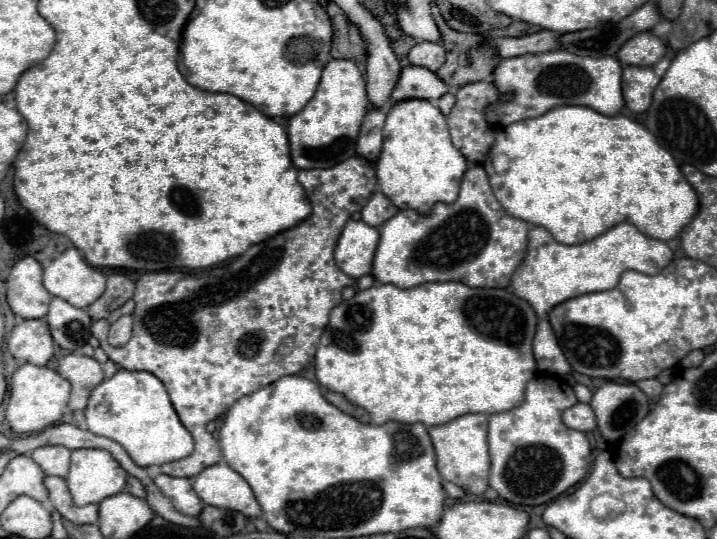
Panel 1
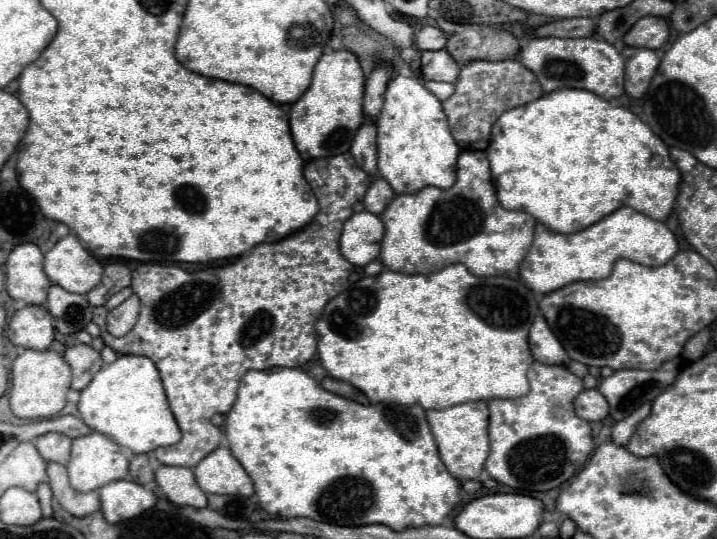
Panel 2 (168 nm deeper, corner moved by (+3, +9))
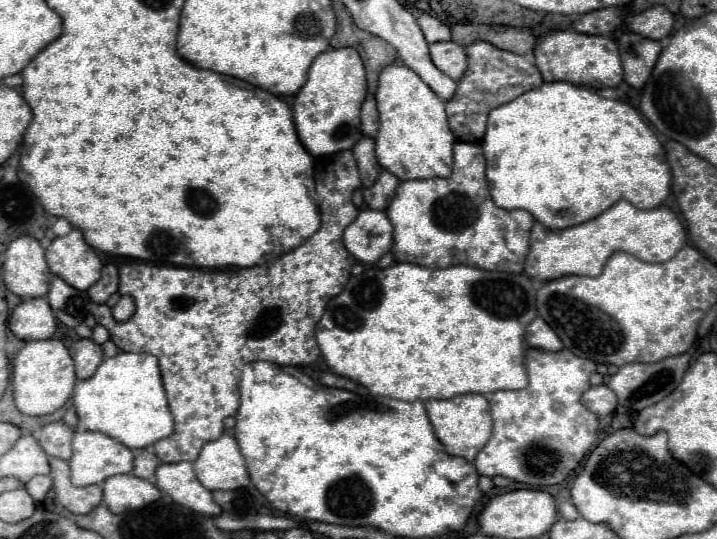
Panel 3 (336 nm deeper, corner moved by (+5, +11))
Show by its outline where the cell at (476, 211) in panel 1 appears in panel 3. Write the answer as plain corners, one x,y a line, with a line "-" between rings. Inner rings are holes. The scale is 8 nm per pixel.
455,143
451,177
399,183
385,213
395,233
391,247
395,261
411,261
415,265
427,265
429,269
451,265
475,265
477,269
523,273
523,263
529,253
529,233
535,219
531,217
531,213
523,209
507,211
493,203
485,179
485,157
479,143

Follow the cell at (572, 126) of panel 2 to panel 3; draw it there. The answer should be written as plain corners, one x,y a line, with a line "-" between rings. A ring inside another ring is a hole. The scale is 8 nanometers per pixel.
565,81
543,83
539,89
493,109
487,121
483,153
493,201
503,209
525,209
549,229
585,223
621,199
637,209
653,209
669,195
671,187
665,151
641,113
623,101
605,99
587,87

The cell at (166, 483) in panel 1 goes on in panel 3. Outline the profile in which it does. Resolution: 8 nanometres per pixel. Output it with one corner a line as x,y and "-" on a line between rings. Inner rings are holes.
161,463
157,467
157,487
165,491
175,503
203,515
219,515
221,507
213,501
211,491
207,491
195,477
193,465
181,463

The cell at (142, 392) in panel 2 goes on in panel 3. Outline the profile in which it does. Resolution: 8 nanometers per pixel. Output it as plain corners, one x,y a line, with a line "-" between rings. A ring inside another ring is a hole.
117,353
115,357
103,359
103,363
97,367
95,375
85,381
75,383
75,395
73,395
73,405
77,409
79,421
85,429
89,431
99,431
107,433
109,437
115,437
119,443
127,445
129,449
143,449
159,439
165,439
173,433
173,417
167,405
165,389
161,383
161,373
157,359
147,353

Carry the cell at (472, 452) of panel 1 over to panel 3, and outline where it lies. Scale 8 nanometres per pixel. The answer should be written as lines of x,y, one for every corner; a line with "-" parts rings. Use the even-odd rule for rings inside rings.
471,393
471,395
459,395
447,401
427,401
425,409
429,413
433,431
437,439
443,443
445,451
453,457
463,457
467,461
473,461
483,449
483,445
491,437
491,415
489,415
489,403
483,395

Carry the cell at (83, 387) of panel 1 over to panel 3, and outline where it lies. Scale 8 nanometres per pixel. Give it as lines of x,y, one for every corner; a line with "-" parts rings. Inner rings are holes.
79,339
71,345
69,349
73,361
75,361
75,371
77,371
77,379
89,379
95,369
99,367
99,363
103,361
103,349
101,345
93,343
91,339

